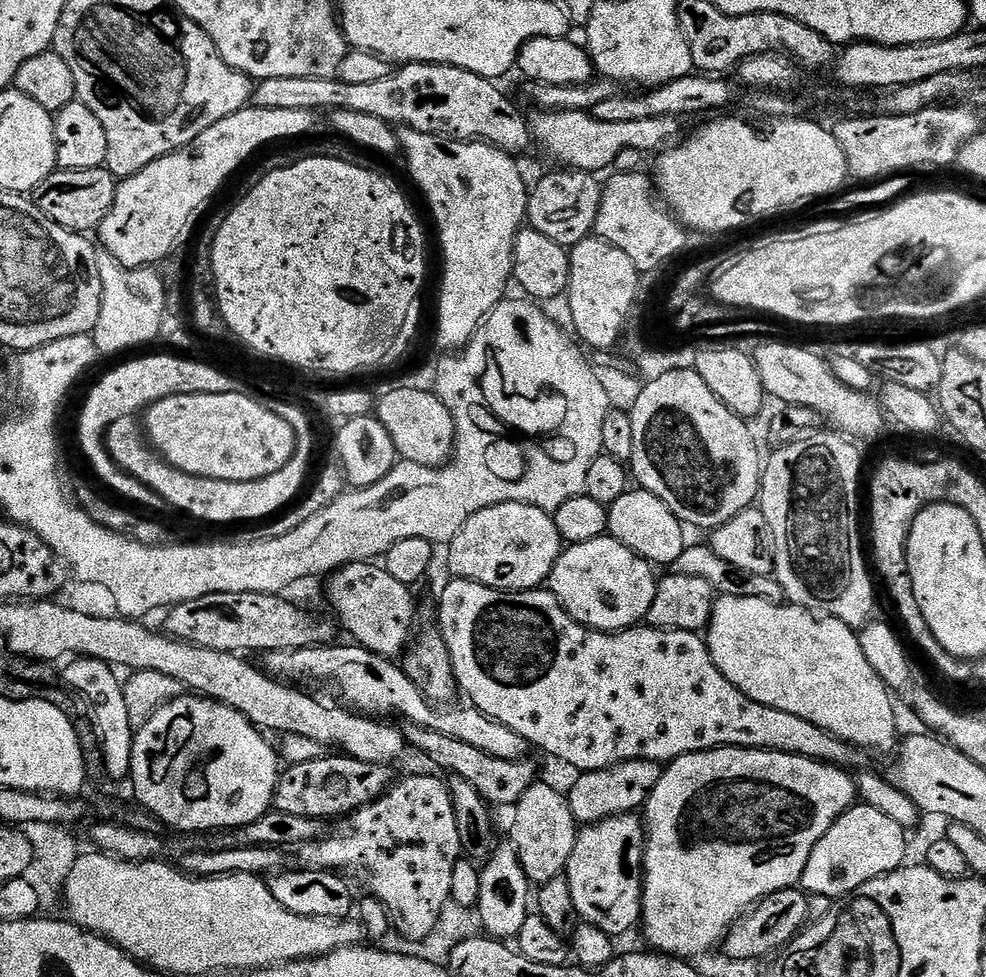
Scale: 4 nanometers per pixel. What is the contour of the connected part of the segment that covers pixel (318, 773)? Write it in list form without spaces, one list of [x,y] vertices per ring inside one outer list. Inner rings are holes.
[[[343,754],[332,755],[336,756],[304,760],[301,764],[290,765],[289,768],[287,765],[281,771],[280,780],[276,784],[275,811],[325,822],[331,821],[331,816],[347,818],[359,808],[374,803],[394,783],[393,769],[387,764],[362,762]]]

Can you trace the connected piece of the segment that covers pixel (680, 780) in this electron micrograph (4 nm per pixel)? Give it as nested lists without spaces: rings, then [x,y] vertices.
[[[711,748],[709,752],[695,752],[694,754],[686,754],[679,756],[677,760],[671,761],[661,771],[660,781],[658,786],[654,786],[654,790],[648,795],[648,802],[642,809],[642,819],[644,821],[644,830],[646,839],[644,841],[644,911],[642,913],[642,929],[644,928],[644,936],[648,939],[647,947],[655,950],[657,953],[666,956],[675,956],[677,958],[696,958],[692,956],[704,956],[707,952],[712,952],[721,947],[724,942],[724,937],[727,936],[729,928],[748,911],[749,908],[760,903],[764,897],[781,892],[787,888],[795,888],[801,883],[803,878],[803,870],[806,869],[807,860],[810,858],[811,851],[814,850],[818,842],[826,834],[835,822],[845,811],[852,805],[855,805],[858,800],[855,779],[845,769],[835,764],[825,764],[823,760],[811,760],[805,756],[795,756],[789,752],[769,752],[762,748]]]

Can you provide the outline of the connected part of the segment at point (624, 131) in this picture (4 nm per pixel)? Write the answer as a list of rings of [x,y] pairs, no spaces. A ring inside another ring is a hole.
[[[537,111],[531,117],[532,135],[535,143],[553,160],[553,165],[567,166],[578,172],[600,174],[603,168],[611,169],[622,150],[642,150],[656,154],[671,145],[681,135],[681,121],[675,116],[650,118],[642,122],[598,122],[591,111],[546,112]]]

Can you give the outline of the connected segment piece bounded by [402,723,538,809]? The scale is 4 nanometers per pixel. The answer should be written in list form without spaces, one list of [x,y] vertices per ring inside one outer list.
[[[405,723],[403,725],[402,731],[405,741],[407,741],[407,743],[411,745],[411,747],[413,744],[413,746],[416,747],[417,750],[420,751],[421,754],[424,755],[430,763],[437,764],[437,766],[441,768],[441,770],[439,769],[441,773],[448,772],[447,774],[451,774],[452,776],[457,776],[458,778],[466,778],[466,782],[470,782],[470,786],[474,786],[474,790],[478,790],[478,794],[482,794],[482,798],[488,801],[489,805],[497,806],[496,804],[501,804],[502,807],[511,809],[522,798],[522,794],[526,794],[526,790],[530,790],[530,786],[534,783],[537,783],[538,776],[536,776],[535,766],[532,765],[530,762],[531,759],[525,758],[522,760],[503,760],[502,758],[494,758],[493,756],[491,756],[490,754],[486,754],[482,750],[474,750],[474,746],[466,746],[466,742],[458,742],[458,738],[446,738],[446,734],[438,734],[438,730],[430,730],[429,728],[418,726],[417,724]]]

